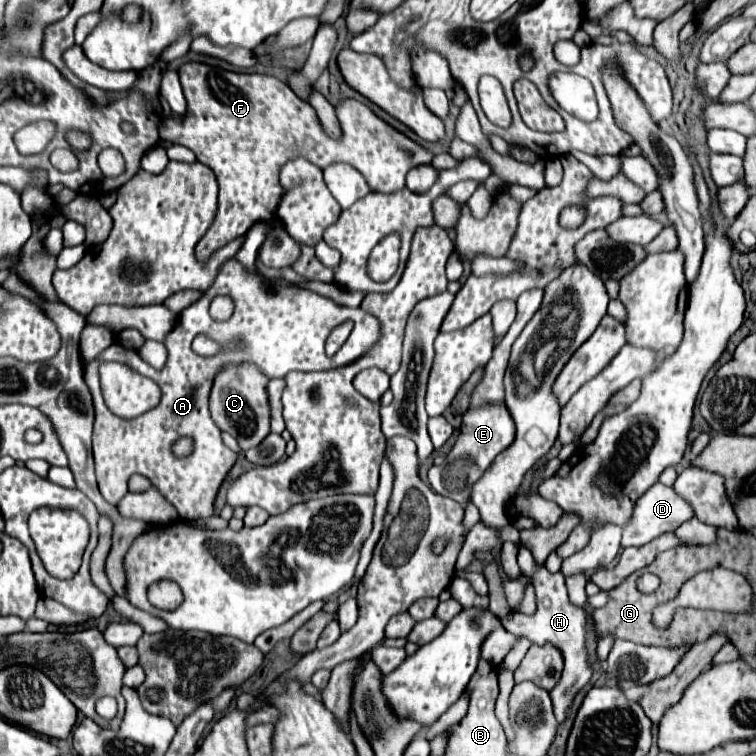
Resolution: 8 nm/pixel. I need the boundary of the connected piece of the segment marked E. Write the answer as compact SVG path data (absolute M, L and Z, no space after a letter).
M490 405L490 409L466 411L462 417L460 437L442 465L434 465L428 471L428 479L434 491L470 491L470 485L488 469L498 453L502 453L514 439L514 423L506 407Z

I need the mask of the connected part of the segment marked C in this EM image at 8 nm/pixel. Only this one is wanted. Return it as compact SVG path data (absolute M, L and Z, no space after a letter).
M230 365L214 379L210 395L210 413L214 423L236 437L240 451L256 447L270 433L270 405L266 401L266 383L268 379L254 369L254 365Z

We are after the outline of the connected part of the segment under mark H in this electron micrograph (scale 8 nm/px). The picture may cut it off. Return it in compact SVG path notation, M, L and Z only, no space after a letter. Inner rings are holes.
M520 545L520 551L518 551L518 565L520 565L522 573L532 577L538 609L534 615L522 615L522 613L512 615L510 613L508 617L502 619L502 627L518 637L530 639L536 645L552 643L556 649L562 651L564 671L562 671L560 681L556 683L556 687L550 691L550 699L554 705L556 721L564 723L564 719L568 717L568 711L572 709L576 693L592 679L592 673L594 673L592 661L590 661L590 655L586 649L586 611L582 607L576 607L570 603L568 591L566 591L566 581L564 581L562 573L548 573L544 567L536 567L530 549L524 545Z

